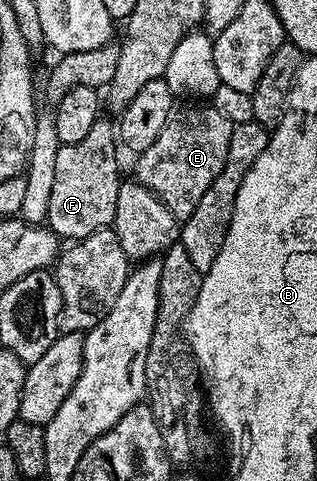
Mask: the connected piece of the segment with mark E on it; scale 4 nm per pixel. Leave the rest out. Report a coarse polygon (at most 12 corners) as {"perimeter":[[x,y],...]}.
{"perimeter":[[210,105],[173,110],[135,156],[176,220],[226,165],[233,126]]}

